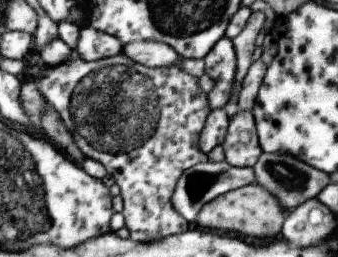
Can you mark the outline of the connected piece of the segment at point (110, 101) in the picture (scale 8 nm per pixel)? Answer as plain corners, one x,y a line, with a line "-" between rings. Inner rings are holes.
72,53
60,65
46,66
38,71
33,81
46,103
62,119
83,157
98,161
118,185
123,201
123,226
132,241
158,241
182,233
191,226
174,211
170,197
178,178
186,169
196,163
206,162
205,154
198,149
198,138
211,109
206,101
206,93
198,86
197,77
188,75
177,66
147,68
122,54
87,62

